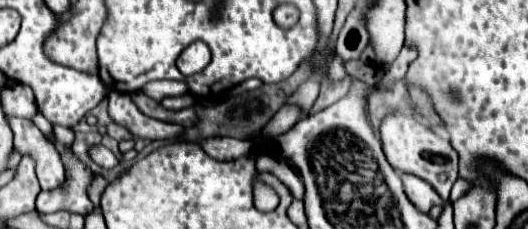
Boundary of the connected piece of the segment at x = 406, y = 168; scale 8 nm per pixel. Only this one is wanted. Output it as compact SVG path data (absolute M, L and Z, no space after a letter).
M391 110L385 114L385 118L381 120L379 136L381 136L383 152L389 160L389 164L397 172L415 174L415 176L427 180L443 200L449 198L451 186L459 176L459 170L457 170L459 154L455 152L455 148L451 146L449 140L437 136L429 126L419 124L411 114L405 114L403 110Z

